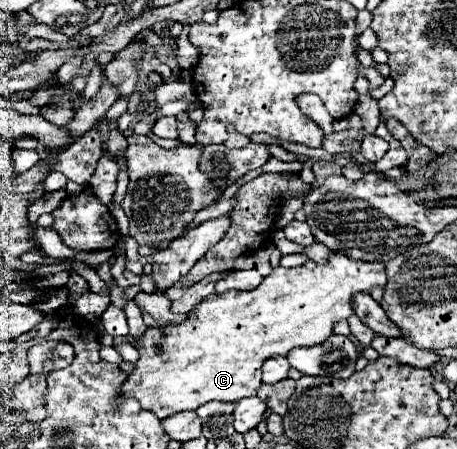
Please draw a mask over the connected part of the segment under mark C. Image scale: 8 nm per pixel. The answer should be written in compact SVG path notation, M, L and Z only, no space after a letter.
M329 253L329 257L327 257L327 261L325 263L317 263L315 267L313 267L313 271L309 271L309 269L305 269L303 265L301 267L273 267L273 271L271 271L271 275L267 275L267 277L263 277L263 281L261 281L261 285L259 287L255 287L255 289L251 289L251 291L227 291L223 297L213 297L213 295L209 295L209 297L205 297L197 307L195 307L195 321L187 321L187 325L169 325L169 327L163 327L163 329L147 329L147 333L140 337L139 339L135 339L135 337L129 336L116 336L114 337L114 345L118 345L123 341L128 341L136 344L137 348L143 348L139 353L141 353L141 357L139 357L139 361L135 363L135 369L129 373L129 377L127 377L127 381L123 383L123 389L121 389L121 393L123 393L123 397L133 397L133 399L137 399L147 411L151 411L151 413L155 413L159 419L165 419L165 417L171 417L171 415L175 415L175 413L181 413L181 411L193 411L193 409L197 409L199 405L203 405L203 403L209 403L209 401L229 401L229 403L235 403L235 401L239 401L239 399L243 399L243 397L251 397L251 395L257 395L257 389L261 387L261 365L263 365L263 361L267 361L269 357L275 357L275 355L287 355L293 347L301 347L301 345L315 345L315 343L319 343L319 341L325 341L329 335L331 335L331 329L333 329L333 325L337 323L337 321L343 321L343 319L349 319L351 315L355 315L355 307L353 307L353 295L355 293L361 293L361 291L365 291L365 293L369 293L373 287L385 287L385 265L383 263L379 263L379 261L373 261L373 263L367 263L367 261L357 261L357 259L351 259L351 257L347 257L345 253Z

